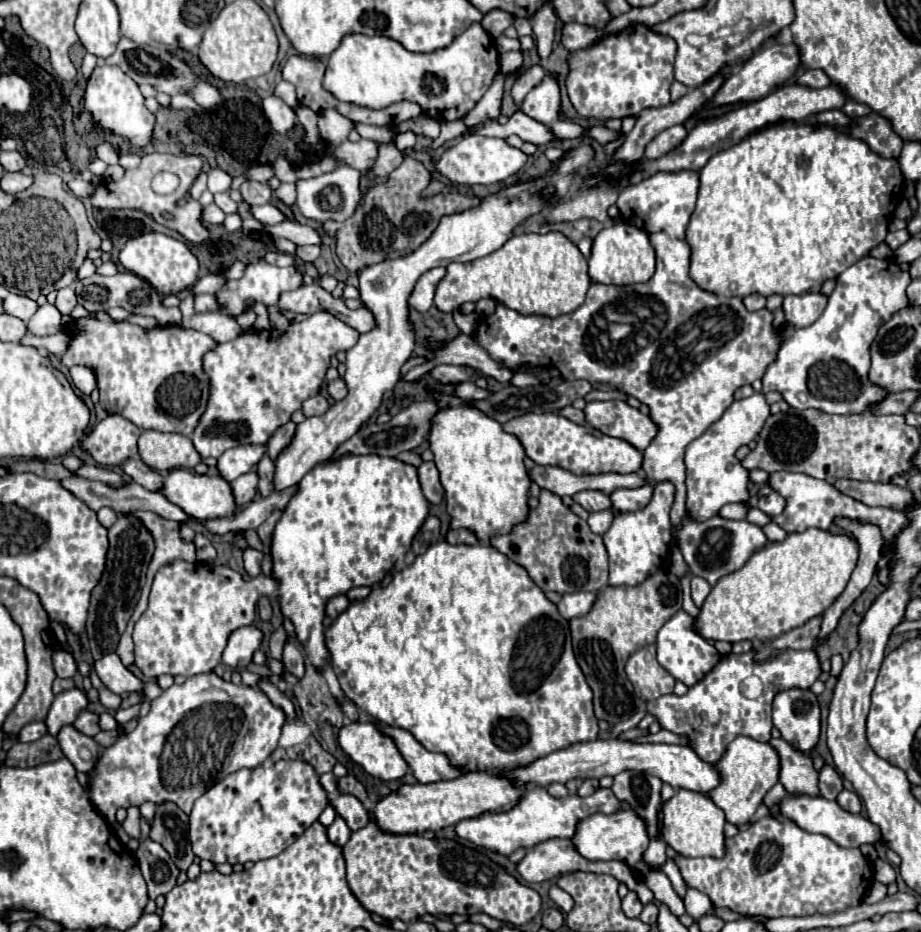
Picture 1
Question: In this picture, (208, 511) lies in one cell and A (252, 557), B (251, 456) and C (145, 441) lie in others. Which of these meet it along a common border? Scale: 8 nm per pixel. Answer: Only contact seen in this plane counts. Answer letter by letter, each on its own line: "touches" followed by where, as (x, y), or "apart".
A: apart
B: touches (223, 477)
C: touches (179, 467)

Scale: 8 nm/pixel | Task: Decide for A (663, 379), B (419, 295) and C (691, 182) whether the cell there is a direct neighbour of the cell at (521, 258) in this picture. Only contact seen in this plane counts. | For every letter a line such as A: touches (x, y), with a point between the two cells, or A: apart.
A: touches (544, 314)
B: touches (437, 285)
C: apart

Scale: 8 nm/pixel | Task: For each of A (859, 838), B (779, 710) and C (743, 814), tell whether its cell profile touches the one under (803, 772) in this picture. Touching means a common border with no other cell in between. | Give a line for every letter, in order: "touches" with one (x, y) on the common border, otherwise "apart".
A: touches (805, 794)
B: touches (792, 746)
C: touches (779, 760)

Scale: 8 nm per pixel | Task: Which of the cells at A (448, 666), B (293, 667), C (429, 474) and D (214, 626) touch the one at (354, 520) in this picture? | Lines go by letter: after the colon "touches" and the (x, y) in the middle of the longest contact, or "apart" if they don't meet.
A: touches (326, 646)
B: touches (301, 649)
C: touches (421, 487)
D: touches (276, 583)

